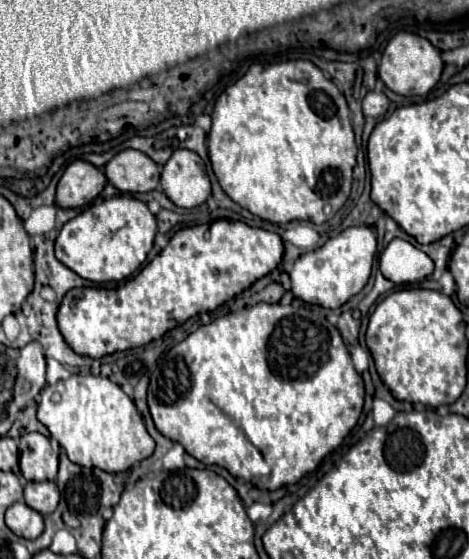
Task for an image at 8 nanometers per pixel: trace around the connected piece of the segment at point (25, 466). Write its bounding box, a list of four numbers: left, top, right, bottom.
[20,432,58,482]

